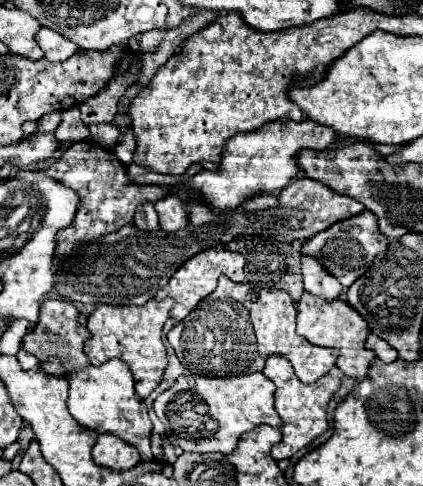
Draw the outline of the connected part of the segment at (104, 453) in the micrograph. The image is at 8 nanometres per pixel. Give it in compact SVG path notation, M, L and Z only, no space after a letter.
M108 432L98 436L92 448L92 458L96 464L112 470L128 470L140 462L140 454L134 446L126 444L124 440Z

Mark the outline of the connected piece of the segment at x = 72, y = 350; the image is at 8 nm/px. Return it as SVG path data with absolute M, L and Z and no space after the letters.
M46 298L44 304L40 306L38 324L34 326L32 332L28 332L22 338L22 346L40 360L40 368L48 376L68 378L72 372L84 370L90 366L90 362L86 360L86 354L82 352L84 340L90 334L88 334L88 328L78 322L78 316L80 316L80 312L74 306L74 302L64 300L64 298Z

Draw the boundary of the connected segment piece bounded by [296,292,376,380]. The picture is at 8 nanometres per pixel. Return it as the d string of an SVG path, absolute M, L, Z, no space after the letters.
M304 292L298 306L298 334L304 336L306 340L310 340L316 346L334 346L340 350L340 358L336 362L336 366L350 378L362 380L368 374L370 362L376 358L374 352L370 352L368 348L364 348L366 336L370 334L370 326L366 324L366 320L354 312L354 308L350 308L350 304L346 304L344 298L340 300L320 300L320 296L310 296L310 292Z

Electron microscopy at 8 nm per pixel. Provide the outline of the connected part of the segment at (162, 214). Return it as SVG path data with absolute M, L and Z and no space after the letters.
M170 194L162 200L158 200L154 206L156 206L158 218L160 218L160 228L166 234L174 234L188 226L188 212L176 194Z

